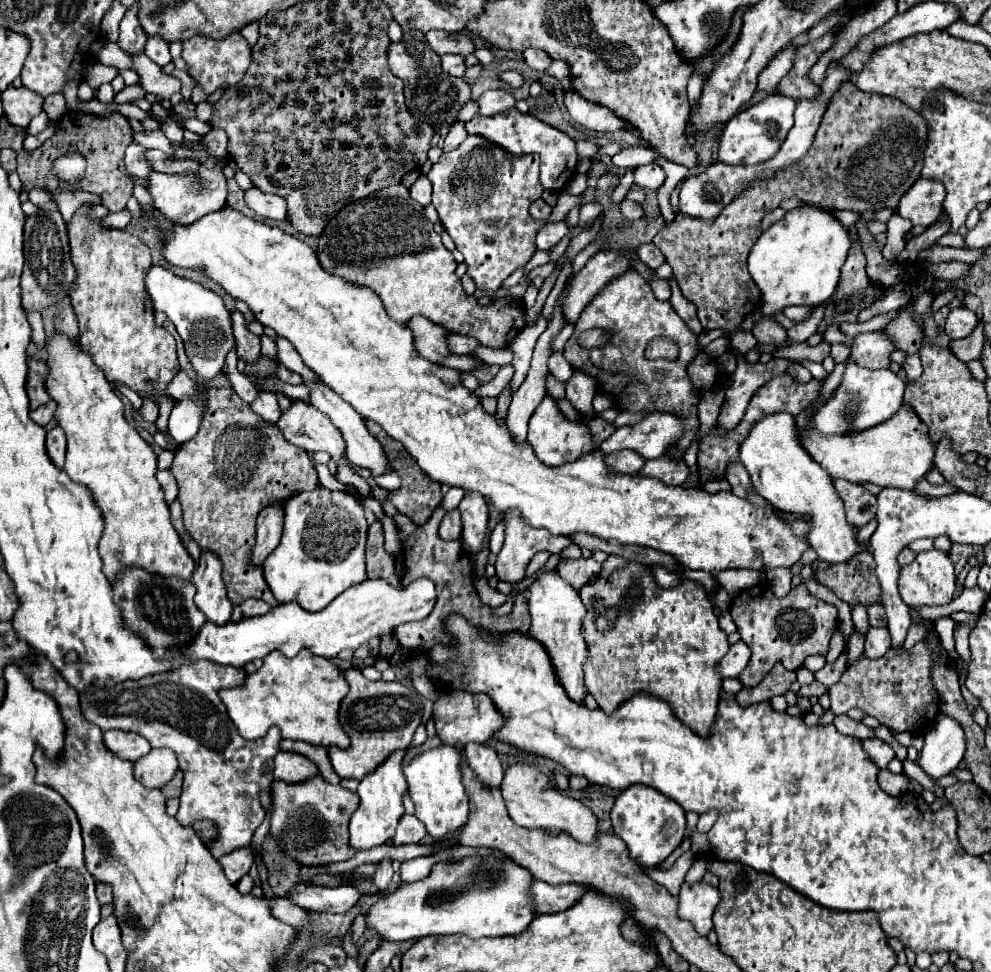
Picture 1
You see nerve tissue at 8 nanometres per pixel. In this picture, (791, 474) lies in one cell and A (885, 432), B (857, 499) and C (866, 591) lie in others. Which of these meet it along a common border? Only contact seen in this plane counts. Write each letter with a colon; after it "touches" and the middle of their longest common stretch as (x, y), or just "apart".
A: touches (813, 458)
B: touches (843, 506)
C: touches (843, 561)

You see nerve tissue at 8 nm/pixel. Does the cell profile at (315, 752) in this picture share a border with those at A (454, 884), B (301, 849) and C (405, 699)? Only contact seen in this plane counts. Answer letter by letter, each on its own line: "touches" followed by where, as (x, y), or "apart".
A: apart
B: touches (328, 781)
C: touches (331, 764)

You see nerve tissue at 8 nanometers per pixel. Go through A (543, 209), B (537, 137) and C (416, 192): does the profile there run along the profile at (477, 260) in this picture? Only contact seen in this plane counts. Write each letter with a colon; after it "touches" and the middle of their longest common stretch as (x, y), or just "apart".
A: touches (531, 215)
B: touches (513, 154)
C: touches (432, 187)

